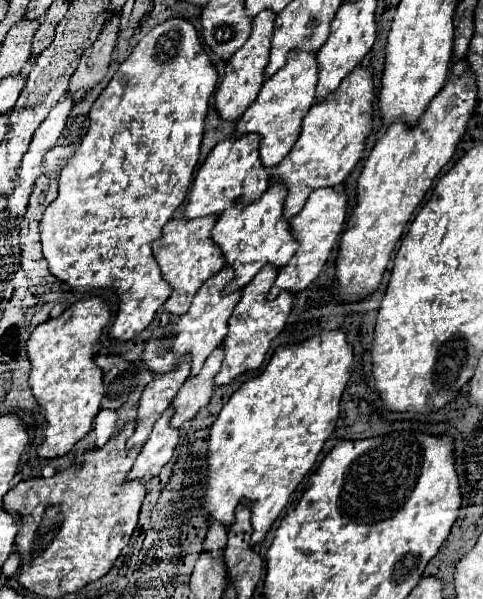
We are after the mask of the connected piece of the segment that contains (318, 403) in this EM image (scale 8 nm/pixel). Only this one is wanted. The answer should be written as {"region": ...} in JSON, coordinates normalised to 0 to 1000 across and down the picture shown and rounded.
{"region":[[[692,549],[679,556],[654,556],[642,566],[613,576],[584,576],[567,586],[551,616],[530,629],[505,636],[460,679],[451,699],[435,716],[431,743],[431,823],[427,823],[427,856],[468,876],[484,870],[484,850],[497,840],[522,846],[522,910],[547,900],[551,886],[576,866],[580,853],[592,846],[605,820],[629,800],[629,793],[654,773],[654,763],[696,713],[704,689],[708,653],[725,633],[733,606],[729,576],[716,566],[712,549]]]}

